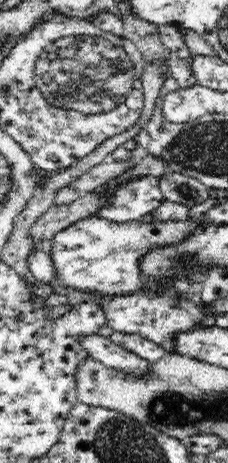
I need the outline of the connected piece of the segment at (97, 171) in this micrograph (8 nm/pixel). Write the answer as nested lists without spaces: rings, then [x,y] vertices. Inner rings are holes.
[[[136,155],[136,159],[131,163],[114,163],[106,161],[100,165],[96,165],[86,174],[83,174],[80,178],[70,183],[69,186],[72,187],[72,189],[76,189],[76,191],[80,191],[82,194],[96,190],[104,185],[104,183],[119,177],[125,170],[134,166],[138,157],[139,156]]]

